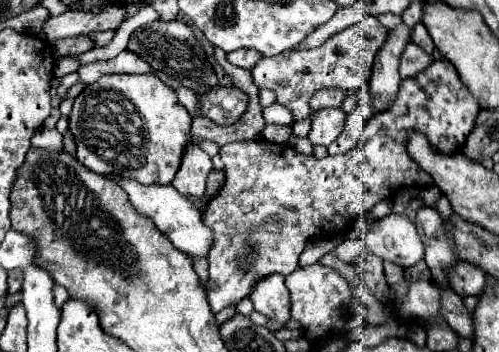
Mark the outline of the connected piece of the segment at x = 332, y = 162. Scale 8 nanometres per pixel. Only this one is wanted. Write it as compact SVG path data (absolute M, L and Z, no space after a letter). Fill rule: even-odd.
M438 59L432 61L432 65L420 73L420 77L400 83L396 99L388 109L372 115L372 119L366 123L362 139L348 153L316 159L300 155L290 145L276 145L268 141L242 141L224 145L220 149L220 157L224 161L226 183L202 213L204 225L214 233L212 247L206 257L210 263L206 293L212 311L218 313L226 305L236 305L240 299L250 295L250 289L258 277L270 273L290 275L294 269L298 269L298 257L304 251L308 239L321 235L318 227L323 227L324 237L340 236L338 233L344 233L355 219L370 211L378 201L388 199L402 185L408 187L422 183L424 173L418 165L414 165L404 147L408 131L424 131L434 149L444 153L442 149L448 147L454 149L452 153L456 155L460 153L460 145L464 145L478 111L480 107L476 101L472 101L464 85L460 85L454 65L446 59Z

